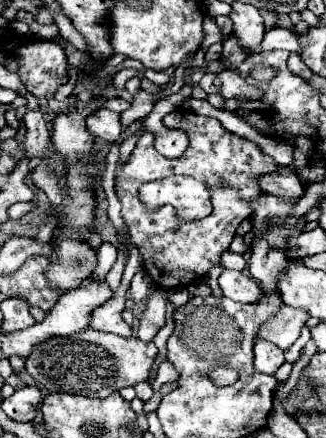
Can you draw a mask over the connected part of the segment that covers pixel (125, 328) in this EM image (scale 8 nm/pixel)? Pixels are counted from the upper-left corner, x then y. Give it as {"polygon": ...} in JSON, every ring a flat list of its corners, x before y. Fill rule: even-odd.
{"polygon":[[122,288,118,292,118,296,110,298,108,302,104,302,102,306,98,306,92,314,90,314,90,326,102,332,112,332,112,334,120,334,120,336,132,336,130,326,122,320,120,312,124,310,124,292,126,288]]}

